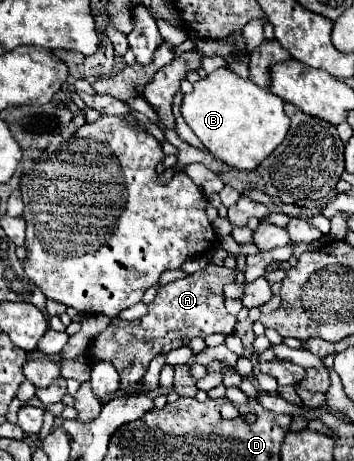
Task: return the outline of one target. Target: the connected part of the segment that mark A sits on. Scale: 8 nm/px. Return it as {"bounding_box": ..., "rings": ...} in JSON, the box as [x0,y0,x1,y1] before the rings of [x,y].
{"bounding_box":[90,263,235,393],"rings":[[[208,263],[206,269],[186,275],[184,279],[176,279],[168,285],[162,285],[148,305],[148,313],[136,321],[112,319],[106,331],[98,333],[98,337],[90,345],[90,355],[94,359],[108,359],[120,373],[120,391],[132,393],[134,385],[142,381],[148,371],[150,361],[158,353],[168,353],[182,345],[188,345],[194,337],[206,337],[212,333],[230,335],[234,331],[234,317],[230,317],[224,309],[224,293],[222,287],[235,280],[235,270]]]}

